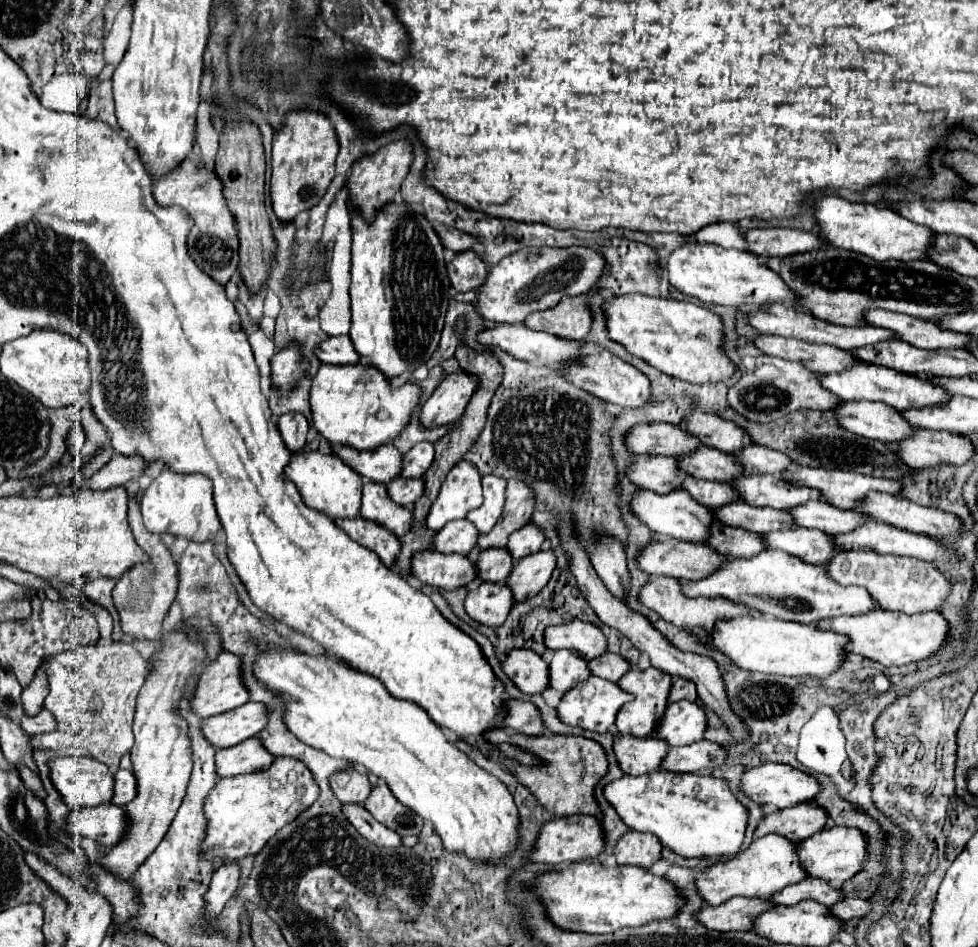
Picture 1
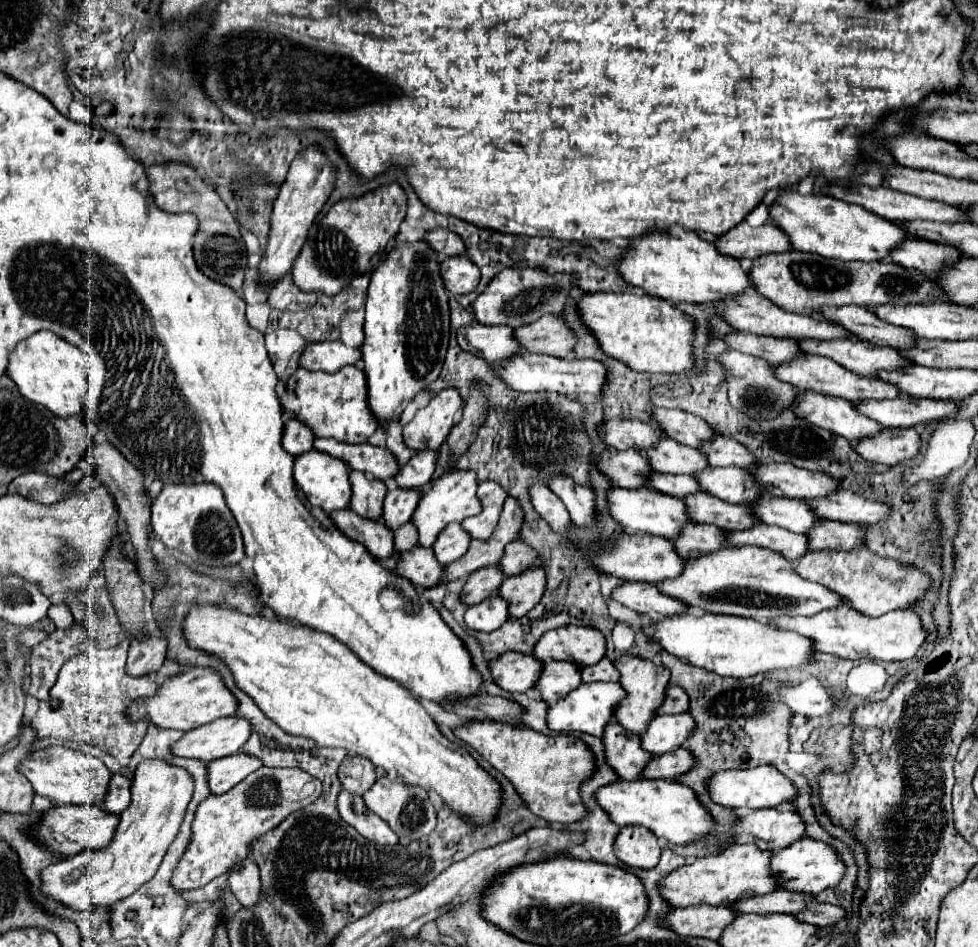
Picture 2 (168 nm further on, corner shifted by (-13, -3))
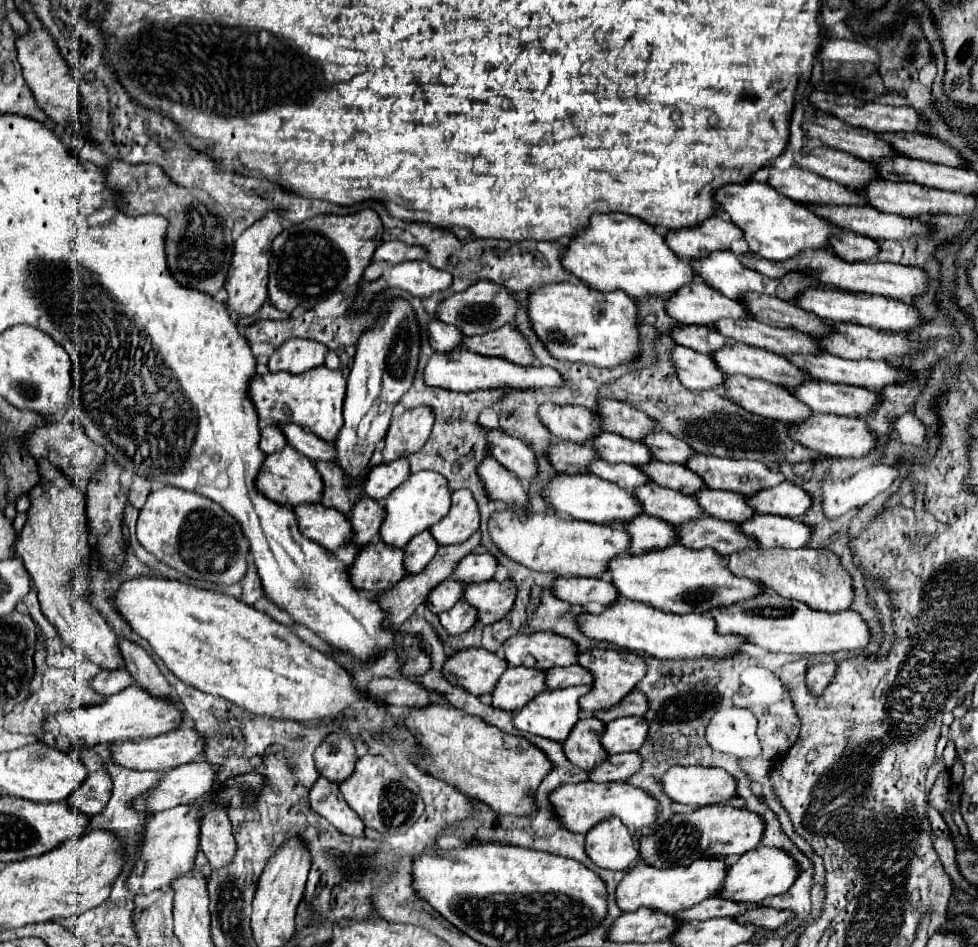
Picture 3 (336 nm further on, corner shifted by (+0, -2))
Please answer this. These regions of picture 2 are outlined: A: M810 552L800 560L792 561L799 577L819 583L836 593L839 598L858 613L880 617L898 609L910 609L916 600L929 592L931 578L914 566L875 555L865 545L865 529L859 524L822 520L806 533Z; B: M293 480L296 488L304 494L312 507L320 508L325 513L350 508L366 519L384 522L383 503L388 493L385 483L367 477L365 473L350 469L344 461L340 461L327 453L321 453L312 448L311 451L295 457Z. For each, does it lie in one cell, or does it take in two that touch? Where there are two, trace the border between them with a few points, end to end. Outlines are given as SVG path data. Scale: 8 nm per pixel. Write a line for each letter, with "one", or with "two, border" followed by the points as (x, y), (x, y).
A: two, border (863, 546), (849, 550), (830, 548), (810, 550)
B: two, border (349, 468), (347, 472), (351, 492), (348, 501), (349, 507)

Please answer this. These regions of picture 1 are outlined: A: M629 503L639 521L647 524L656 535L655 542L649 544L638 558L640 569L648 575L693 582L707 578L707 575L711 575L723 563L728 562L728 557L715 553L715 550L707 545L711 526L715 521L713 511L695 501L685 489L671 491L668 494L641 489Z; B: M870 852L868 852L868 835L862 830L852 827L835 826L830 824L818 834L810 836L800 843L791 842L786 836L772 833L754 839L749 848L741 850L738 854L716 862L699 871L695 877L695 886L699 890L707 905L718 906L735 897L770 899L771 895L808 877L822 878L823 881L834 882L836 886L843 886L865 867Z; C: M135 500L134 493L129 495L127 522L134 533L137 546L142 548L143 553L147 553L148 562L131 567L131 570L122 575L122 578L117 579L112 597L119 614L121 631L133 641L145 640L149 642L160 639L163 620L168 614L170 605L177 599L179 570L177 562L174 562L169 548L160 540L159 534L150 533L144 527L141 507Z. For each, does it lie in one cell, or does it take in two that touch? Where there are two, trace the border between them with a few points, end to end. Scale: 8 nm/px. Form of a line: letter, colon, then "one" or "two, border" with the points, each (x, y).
A: two, border (656, 536), (668, 536), (676, 539), (706, 543)
B: two, border (798, 843), (798, 860), (809, 876)
C: one

